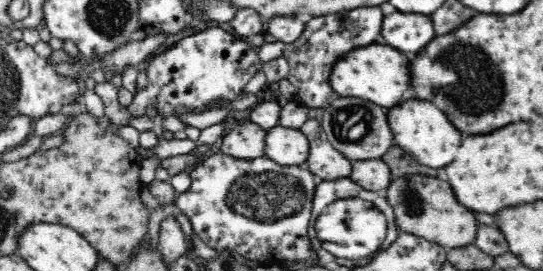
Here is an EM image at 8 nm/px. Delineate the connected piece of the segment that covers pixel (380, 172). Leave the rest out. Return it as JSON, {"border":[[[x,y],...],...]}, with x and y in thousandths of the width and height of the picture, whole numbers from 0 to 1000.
{"border":[[[702,583],[648,590],[648,635],[641,653],[676,705],[709,705],[722,649],[718,616]]]}

